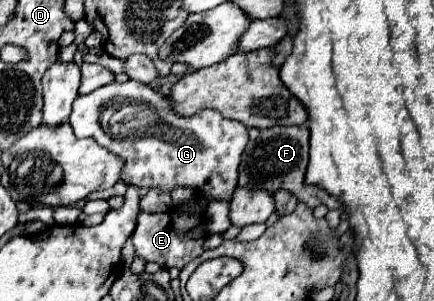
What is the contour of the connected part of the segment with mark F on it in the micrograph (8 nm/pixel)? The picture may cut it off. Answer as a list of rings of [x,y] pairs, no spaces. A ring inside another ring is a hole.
[[[273,126],[259,132],[257,140],[251,140],[243,152],[241,164],[239,164],[239,186],[249,190],[265,190],[273,194],[277,188],[287,190],[295,194],[297,202],[307,204],[309,208],[317,208],[319,204],[325,204],[329,210],[341,208],[339,200],[329,196],[325,190],[317,186],[309,186],[303,182],[305,168],[309,162],[309,130],[307,126]]]

